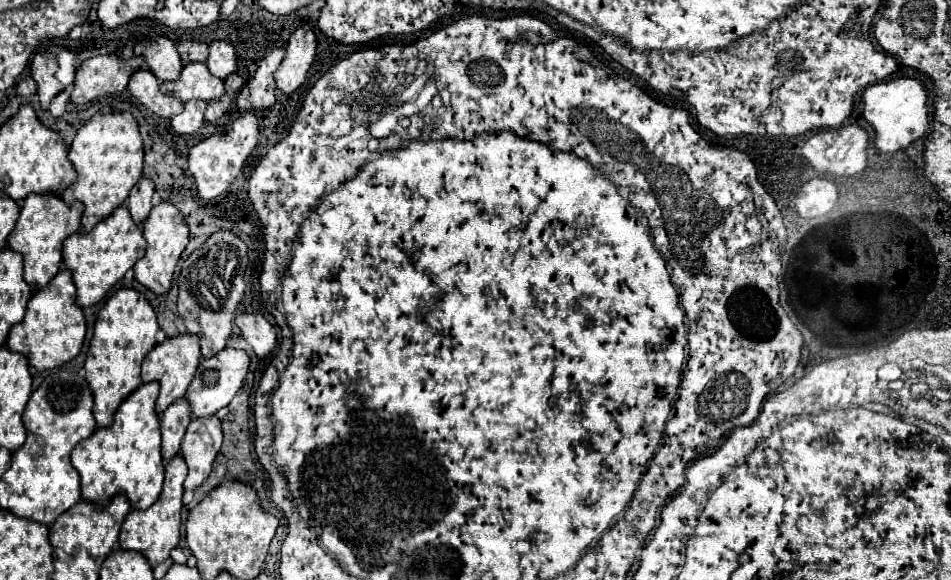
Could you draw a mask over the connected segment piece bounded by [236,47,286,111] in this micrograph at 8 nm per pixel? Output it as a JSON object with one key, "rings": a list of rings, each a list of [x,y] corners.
{"rings":[[[280,47],[262,59],[254,77],[242,87],[236,99],[240,109],[252,111],[252,109],[268,109],[274,105],[276,91],[278,91],[274,81],[274,71],[280,67],[280,61],[284,59],[284,55],[286,55],[286,49]]]}

